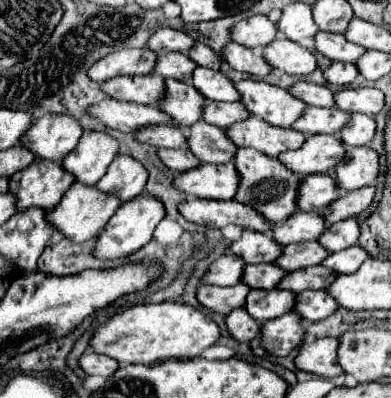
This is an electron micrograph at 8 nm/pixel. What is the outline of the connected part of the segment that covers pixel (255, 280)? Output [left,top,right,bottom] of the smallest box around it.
[243,264,287,290]

